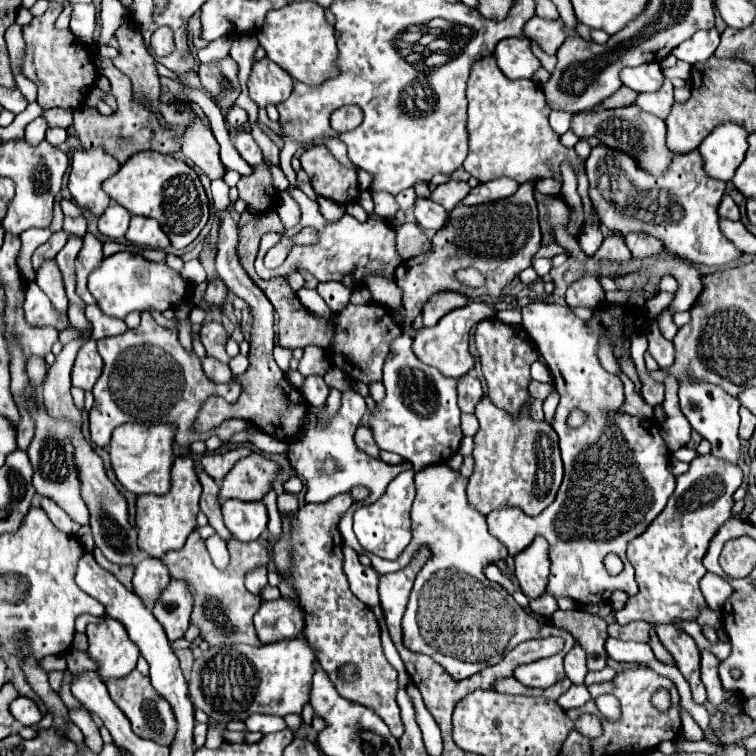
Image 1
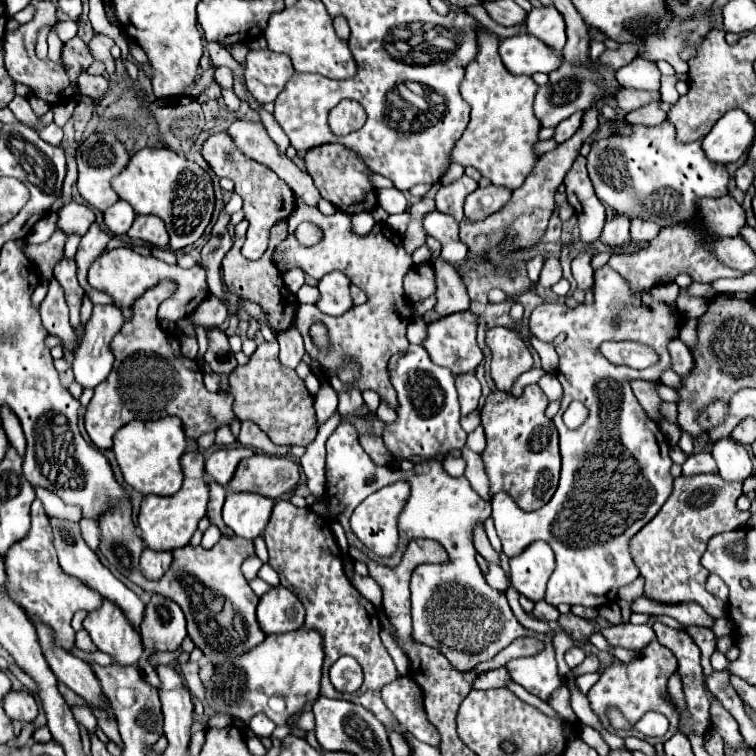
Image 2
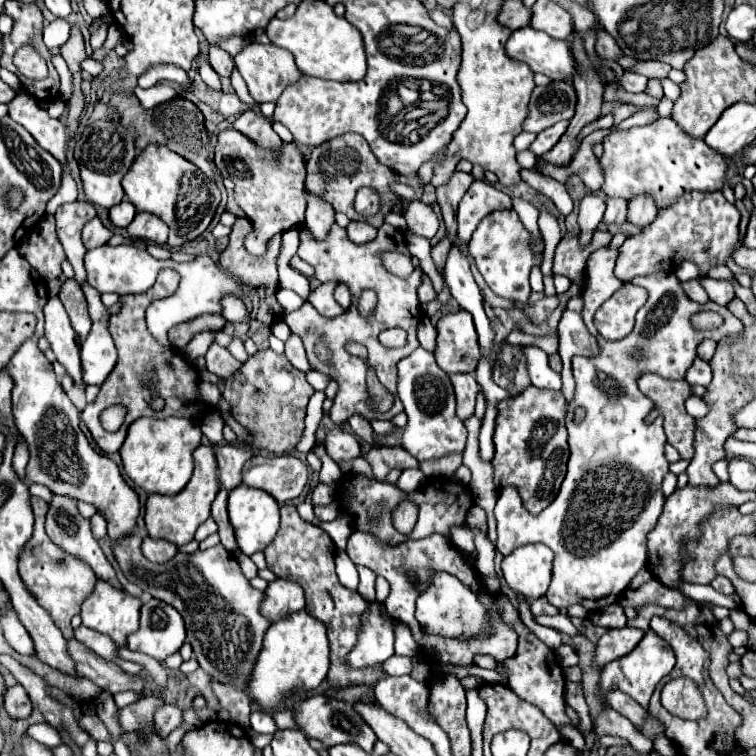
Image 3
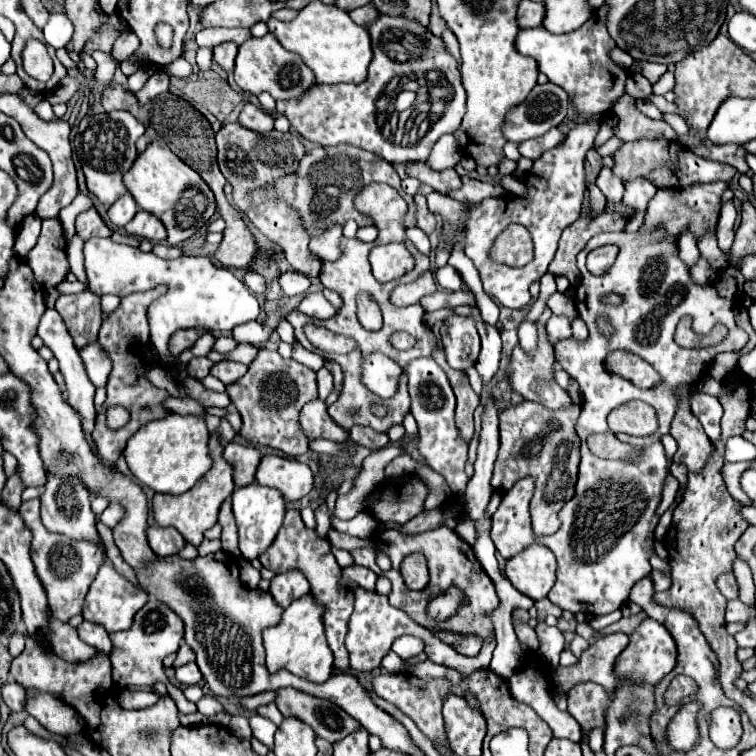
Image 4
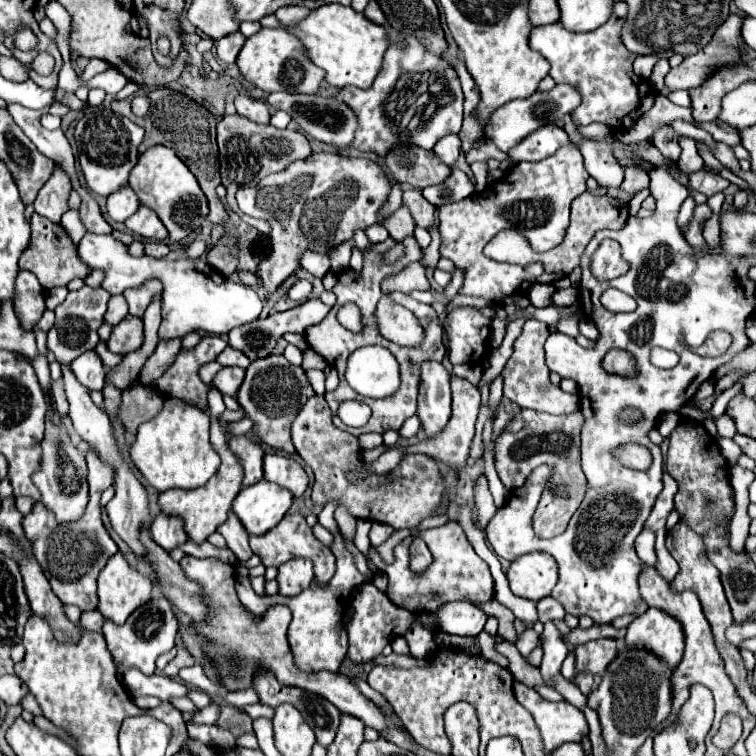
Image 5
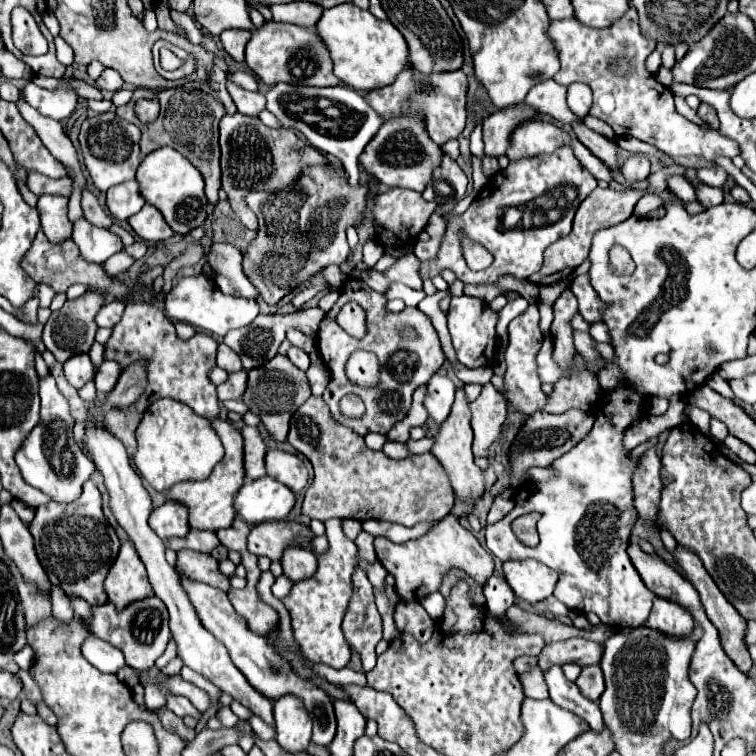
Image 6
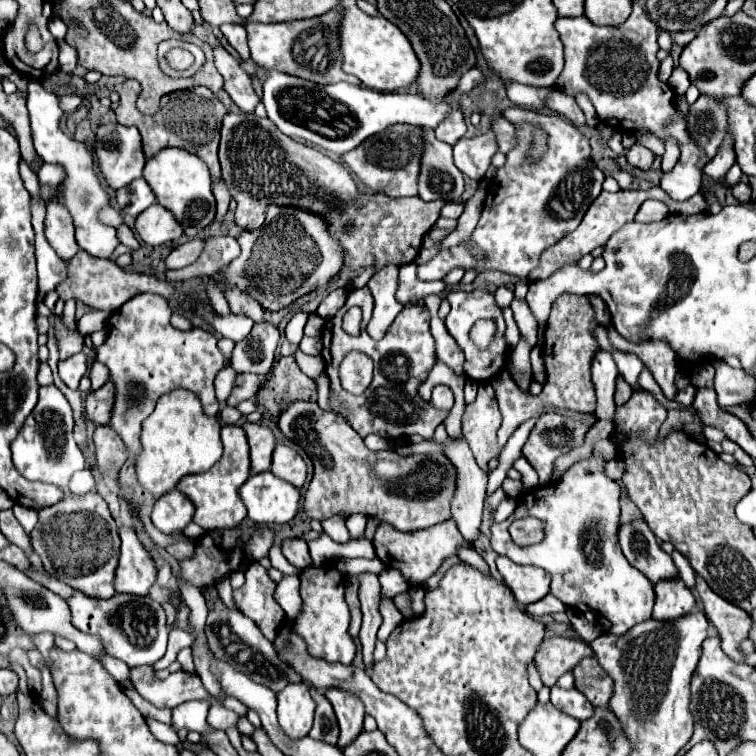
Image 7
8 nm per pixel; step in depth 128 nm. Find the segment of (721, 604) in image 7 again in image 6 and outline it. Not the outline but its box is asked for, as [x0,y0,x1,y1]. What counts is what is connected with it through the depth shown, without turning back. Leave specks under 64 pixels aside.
[674,546,752,672]

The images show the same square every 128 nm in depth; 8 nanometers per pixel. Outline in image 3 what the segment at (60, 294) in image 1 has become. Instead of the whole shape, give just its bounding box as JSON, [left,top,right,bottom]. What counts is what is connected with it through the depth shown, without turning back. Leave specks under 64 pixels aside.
[44,296,86,388]

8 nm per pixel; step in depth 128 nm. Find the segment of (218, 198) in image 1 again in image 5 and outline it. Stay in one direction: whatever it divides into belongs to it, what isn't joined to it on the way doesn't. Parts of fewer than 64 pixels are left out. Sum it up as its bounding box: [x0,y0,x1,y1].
[228,300,328,360]

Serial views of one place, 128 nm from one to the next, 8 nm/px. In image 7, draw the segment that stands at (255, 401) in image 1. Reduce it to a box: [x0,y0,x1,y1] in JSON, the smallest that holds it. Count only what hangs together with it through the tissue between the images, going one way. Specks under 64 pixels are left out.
[256,356,316,414]

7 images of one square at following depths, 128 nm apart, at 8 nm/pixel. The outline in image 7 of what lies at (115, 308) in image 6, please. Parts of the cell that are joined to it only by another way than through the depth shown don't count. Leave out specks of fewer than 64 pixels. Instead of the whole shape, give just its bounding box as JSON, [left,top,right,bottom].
[78,310,110,336]

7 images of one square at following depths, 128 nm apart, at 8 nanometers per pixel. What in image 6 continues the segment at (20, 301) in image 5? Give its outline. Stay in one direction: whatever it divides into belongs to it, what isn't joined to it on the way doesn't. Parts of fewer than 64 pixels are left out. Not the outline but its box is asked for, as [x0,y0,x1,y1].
[34,284,56,308]

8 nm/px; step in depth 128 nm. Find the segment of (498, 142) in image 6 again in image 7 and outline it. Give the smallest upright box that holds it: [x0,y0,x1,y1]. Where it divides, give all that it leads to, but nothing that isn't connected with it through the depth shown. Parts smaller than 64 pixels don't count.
[454,132,496,182]

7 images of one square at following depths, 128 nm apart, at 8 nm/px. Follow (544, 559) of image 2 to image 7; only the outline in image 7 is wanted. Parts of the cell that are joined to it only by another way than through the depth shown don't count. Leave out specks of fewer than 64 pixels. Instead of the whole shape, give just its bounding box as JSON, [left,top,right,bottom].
[496,556,550,606]

